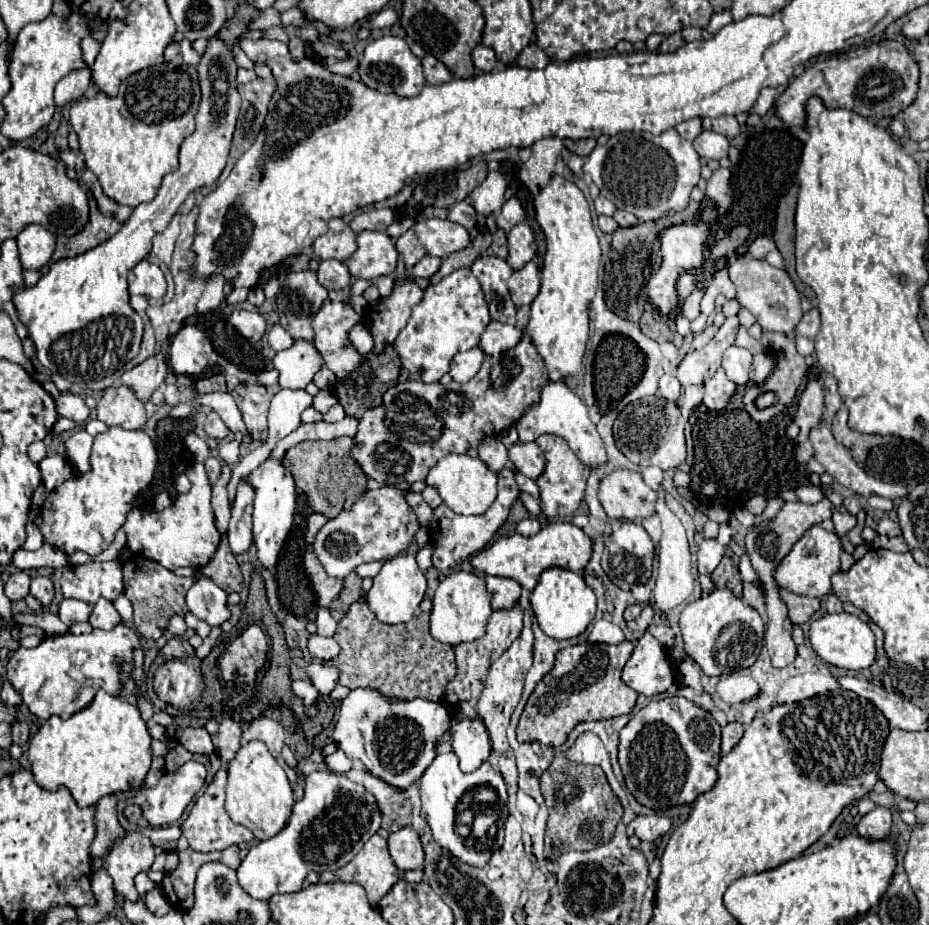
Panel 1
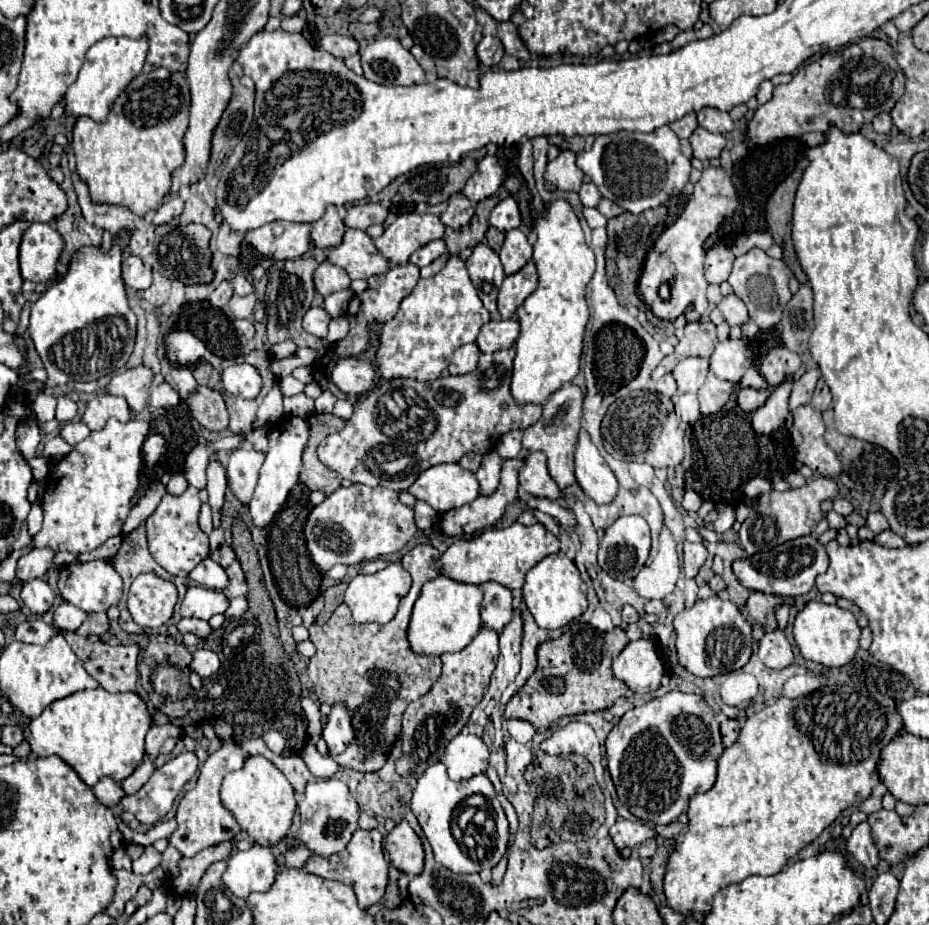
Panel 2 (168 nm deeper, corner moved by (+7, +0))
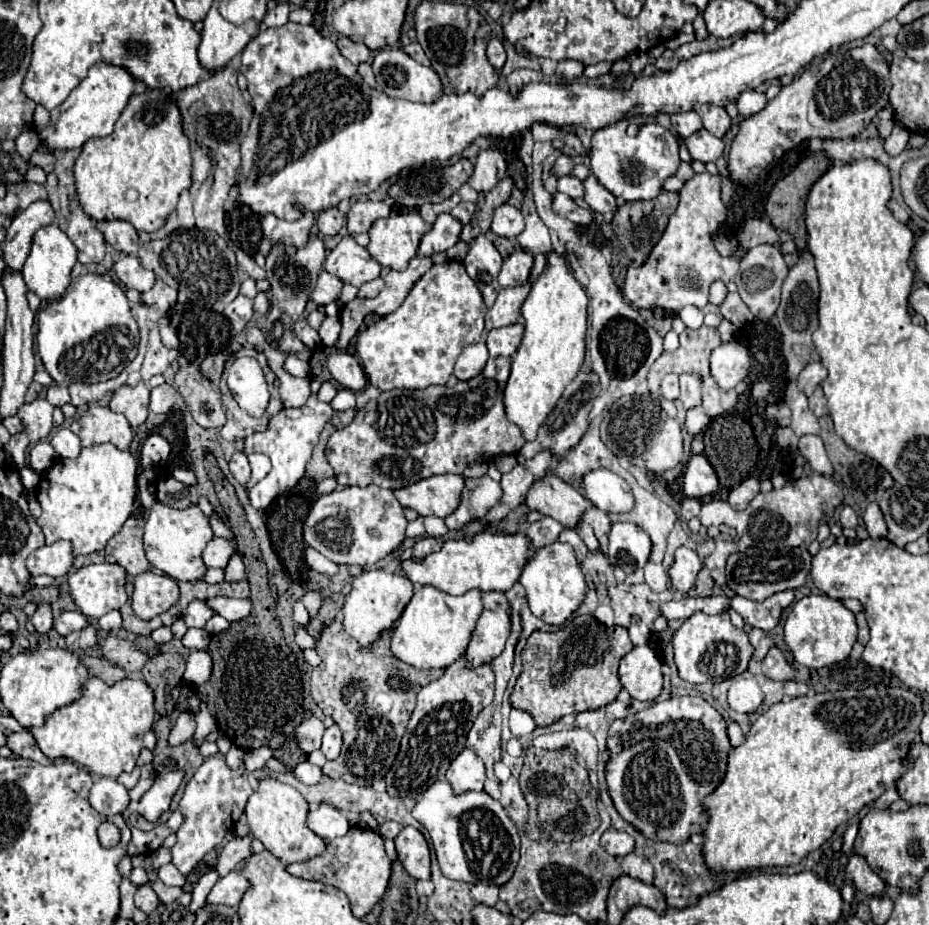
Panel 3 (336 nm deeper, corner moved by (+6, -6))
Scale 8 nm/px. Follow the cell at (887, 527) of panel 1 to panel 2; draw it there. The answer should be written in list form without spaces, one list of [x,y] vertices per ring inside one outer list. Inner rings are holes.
[[[877,511],[877,513],[869,513],[869,517],[867,517],[867,527],[877,535],[877,533],[883,533],[885,529],[889,529],[889,523],[887,523],[887,519]]]

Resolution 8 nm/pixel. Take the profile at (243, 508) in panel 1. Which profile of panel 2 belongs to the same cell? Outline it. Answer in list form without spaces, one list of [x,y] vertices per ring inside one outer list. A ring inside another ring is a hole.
[[[235,449],[231,451],[229,463],[227,463],[227,477],[229,477],[229,487],[231,493],[243,503],[249,505],[255,485],[257,485],[257,475],[263,465],[265,453],[255,451],[255,449]]]

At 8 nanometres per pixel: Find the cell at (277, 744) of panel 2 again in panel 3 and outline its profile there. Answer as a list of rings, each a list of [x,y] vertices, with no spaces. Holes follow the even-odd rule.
[[[260,747],[260,749],[254,749],[254,751],[248,751],[246,753],[246,761],[244,761],[244,767],[246,771],[256,771],[260,767],[264,767],[264,763],[272,757],[272,749],[268,747]]]

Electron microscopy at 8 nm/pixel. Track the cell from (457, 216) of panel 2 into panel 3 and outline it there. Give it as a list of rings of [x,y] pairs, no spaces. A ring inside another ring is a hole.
[[[460,201],[454,209],[452,209],[452,215],[456,217],[456,219],[460,219],[464,225],[472,219],[472,215],[474,215],[474,209],[476,209],[476,205],[474,203],[466,203],[466,201]]]

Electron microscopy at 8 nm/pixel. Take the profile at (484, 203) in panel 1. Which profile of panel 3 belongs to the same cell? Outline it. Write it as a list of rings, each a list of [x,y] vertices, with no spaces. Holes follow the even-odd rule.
[[[484,149],[476,157],[474,173],[468,183],[476,191],[490,191],[502,177],[506,177],[506,161],[502,153],[498,149]]]

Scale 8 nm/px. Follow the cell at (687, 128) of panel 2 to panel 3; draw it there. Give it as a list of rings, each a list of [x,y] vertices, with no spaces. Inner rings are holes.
[[[690,109],[690,111],[678,111],[678,113],[672,113],[672,129],[678,131],[684,139],[690,137],[692,133],[696,133],[698,129],[702,129],[702,121],[700,121],[700,115]]]

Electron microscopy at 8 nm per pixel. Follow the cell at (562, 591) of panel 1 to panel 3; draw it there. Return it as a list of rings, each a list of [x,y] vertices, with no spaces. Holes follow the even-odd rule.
[[[560,541],[544,545],[528,557],[520,573],[520,583],[526,589],[526,599],[532,613],[548,625],[562,625],[578,609],[586,595],[586,581],[580,571],[576,553],[568,543]]]

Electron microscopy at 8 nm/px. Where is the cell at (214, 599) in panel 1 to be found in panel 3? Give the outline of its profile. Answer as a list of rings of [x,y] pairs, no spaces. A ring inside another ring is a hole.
[[[194,601],[182,611],[182,619],[188,627],[204,627],[212,615],[214,611],[206,605],[206,601]]]

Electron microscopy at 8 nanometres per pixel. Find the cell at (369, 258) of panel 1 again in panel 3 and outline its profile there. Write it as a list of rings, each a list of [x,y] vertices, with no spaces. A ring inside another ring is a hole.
[[[350,235],[342,237],[342,241],[330,251],[324,261],[324,271],[340,277],[344,283],[360,287],[366,281],[380,277],[380,263],[374,261],[368,251],[358,245]]]

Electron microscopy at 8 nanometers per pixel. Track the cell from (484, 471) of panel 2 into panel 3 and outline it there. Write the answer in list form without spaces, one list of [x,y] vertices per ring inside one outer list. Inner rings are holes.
[[[488,475],[478,479],[464,479],[466,485],[462,489],[462,501],[454,513],[450,513],[444,523],[450,531],[464,529],[472,521],[482,519],[502,497],[500,483],[492,481]]]

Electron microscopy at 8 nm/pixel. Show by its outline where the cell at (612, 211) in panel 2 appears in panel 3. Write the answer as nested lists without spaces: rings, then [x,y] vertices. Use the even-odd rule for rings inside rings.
[[[588,175],[582,181],[582,185],[584,185],[584,201],[592,209],[596,209],[602,215],[616,211],[616,197],[606,187],[602,187],[594,175]]]

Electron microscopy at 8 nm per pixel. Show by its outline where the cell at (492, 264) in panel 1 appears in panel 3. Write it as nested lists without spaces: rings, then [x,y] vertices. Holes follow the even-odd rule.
[[[478,235],[474,239],[474,245],[470,247],[464,267],[468,275],[476,281],[478,289],[482,291],[484,303],[490,307],[500,291],[498,285],[498,273],[502,267],[502,255],[494,247],[494,243],[488,239],[488,235]]]

